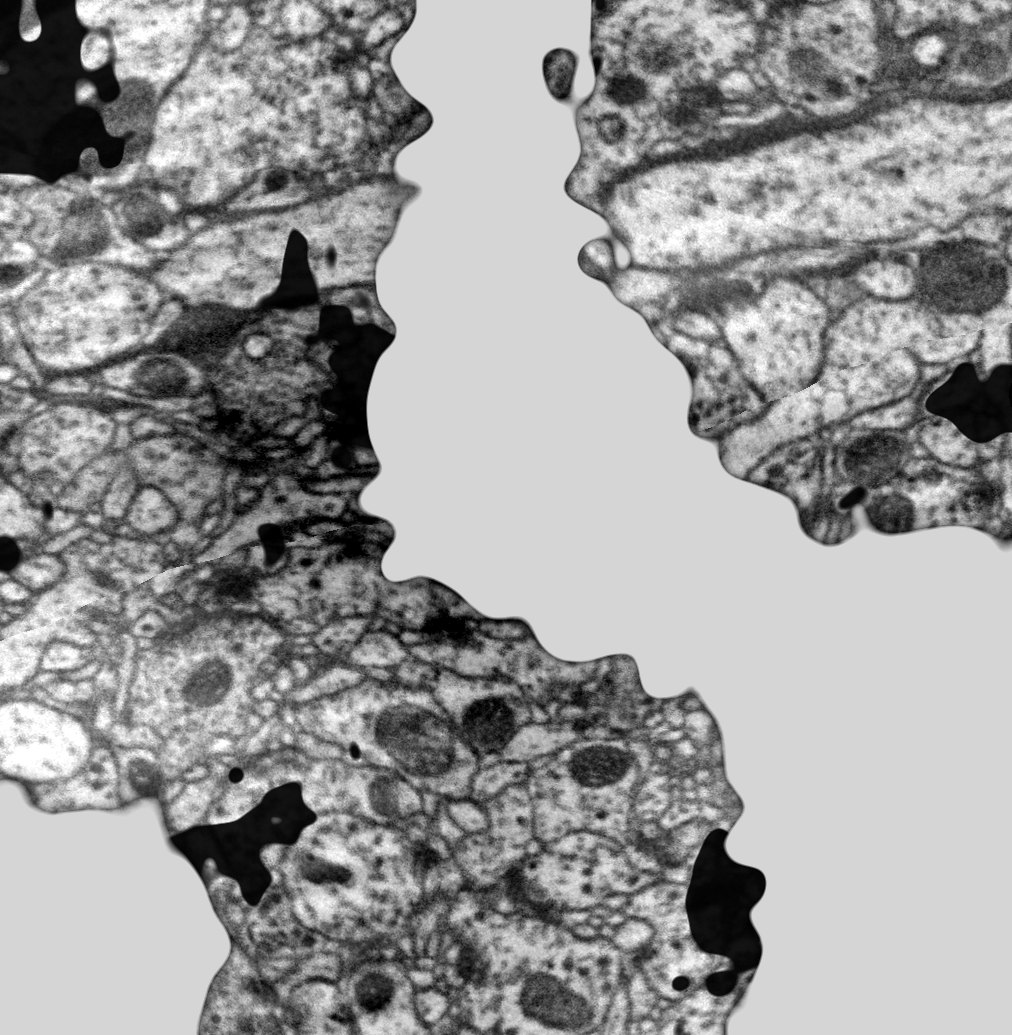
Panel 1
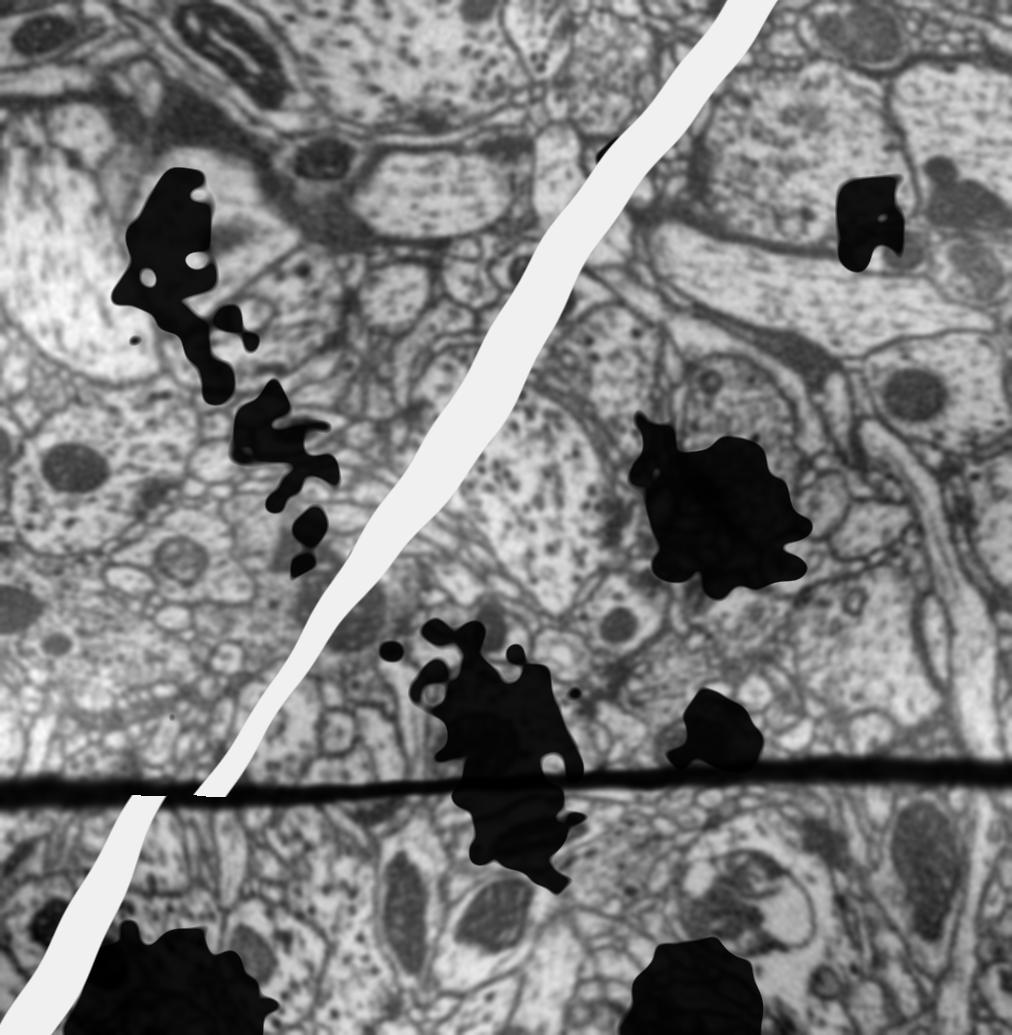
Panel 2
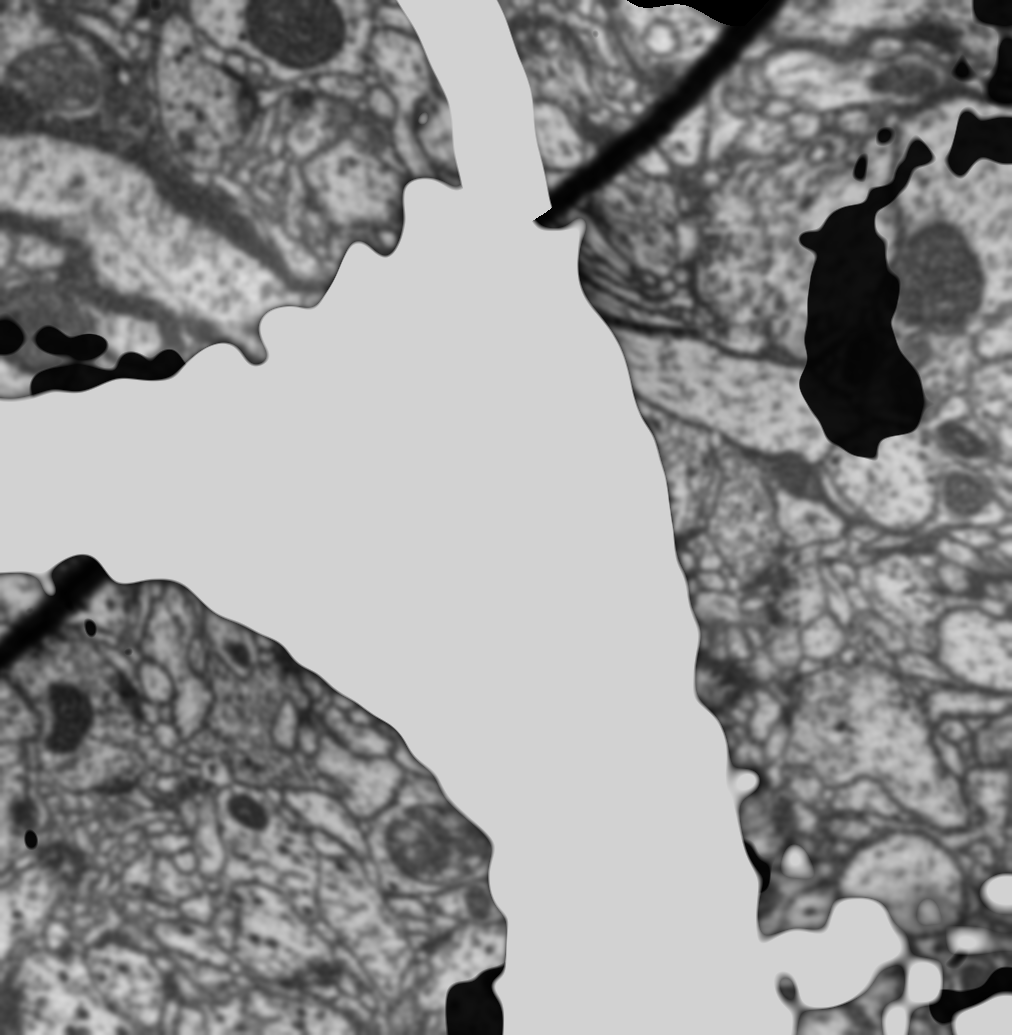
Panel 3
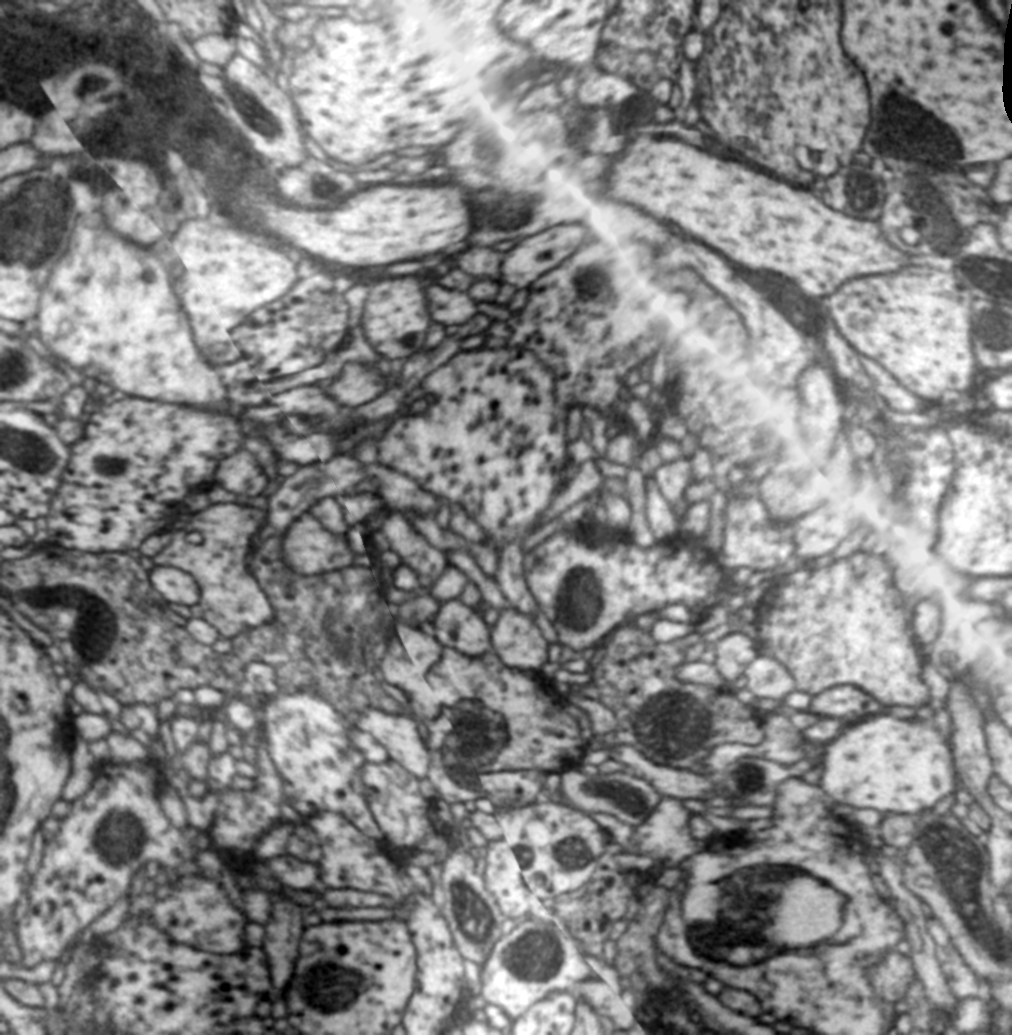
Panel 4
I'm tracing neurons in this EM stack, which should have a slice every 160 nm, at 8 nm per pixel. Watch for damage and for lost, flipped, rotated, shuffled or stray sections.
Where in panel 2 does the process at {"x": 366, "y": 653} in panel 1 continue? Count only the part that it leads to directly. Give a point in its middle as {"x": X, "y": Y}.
{"x": 565, "y": 654}

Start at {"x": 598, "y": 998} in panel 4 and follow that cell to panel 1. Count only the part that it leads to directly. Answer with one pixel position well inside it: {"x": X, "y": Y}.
{"x": 322, "y": 966}

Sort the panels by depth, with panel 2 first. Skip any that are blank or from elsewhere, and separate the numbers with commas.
2, 4, 3, 1

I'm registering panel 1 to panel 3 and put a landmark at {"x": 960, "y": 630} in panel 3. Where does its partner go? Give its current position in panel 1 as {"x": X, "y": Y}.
{"x": 0, "y": 481}

